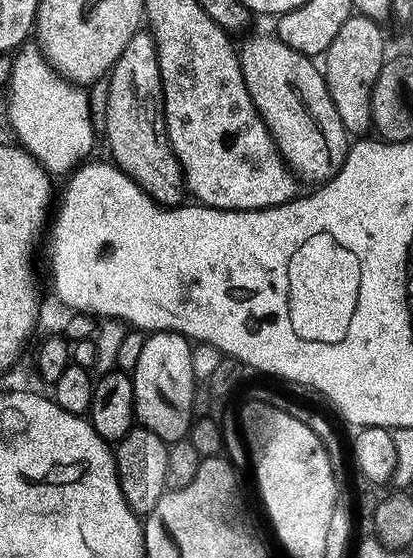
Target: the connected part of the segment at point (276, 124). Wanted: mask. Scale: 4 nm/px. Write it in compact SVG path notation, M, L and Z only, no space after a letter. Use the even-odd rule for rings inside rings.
M277 35L248 38L238 49L238 62L244 75L244 83L248 87L248 95L252 95L252 103L264 119L274 146L282 152L287 165L303 182L325 183L338 176L346 158L348 134L332 103L323 70L319 66L317 69L315 62L300 51L292 51L292 47L288 47L288 43L281 41Z

